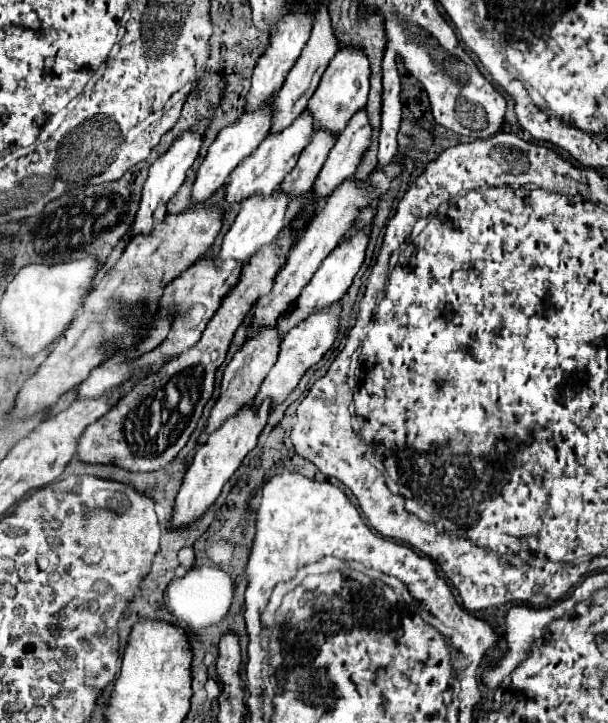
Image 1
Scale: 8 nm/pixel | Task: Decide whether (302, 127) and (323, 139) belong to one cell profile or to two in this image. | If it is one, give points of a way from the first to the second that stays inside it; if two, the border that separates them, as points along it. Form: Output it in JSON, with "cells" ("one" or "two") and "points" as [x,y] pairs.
{"cells":"two","points":[[279,188],[286,175],[296,166],[302,151],[310,144],[315,130]]}

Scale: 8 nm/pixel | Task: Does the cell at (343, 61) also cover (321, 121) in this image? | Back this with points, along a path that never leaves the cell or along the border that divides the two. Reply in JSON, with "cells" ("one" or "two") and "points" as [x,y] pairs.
{"cells":"one","points":[[347,77]]}

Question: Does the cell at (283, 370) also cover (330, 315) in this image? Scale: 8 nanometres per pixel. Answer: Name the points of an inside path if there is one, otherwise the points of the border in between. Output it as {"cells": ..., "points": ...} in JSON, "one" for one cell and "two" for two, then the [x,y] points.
{"cells":"one","points":[[306,341]]}

